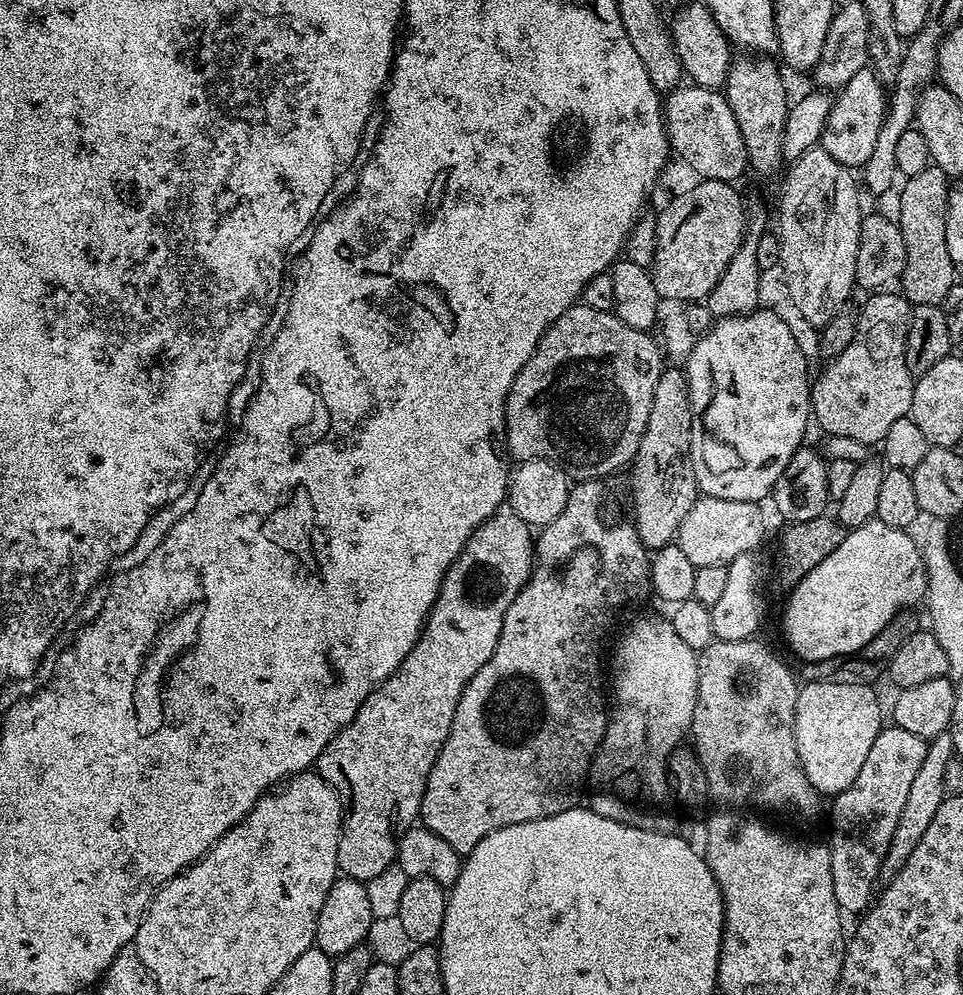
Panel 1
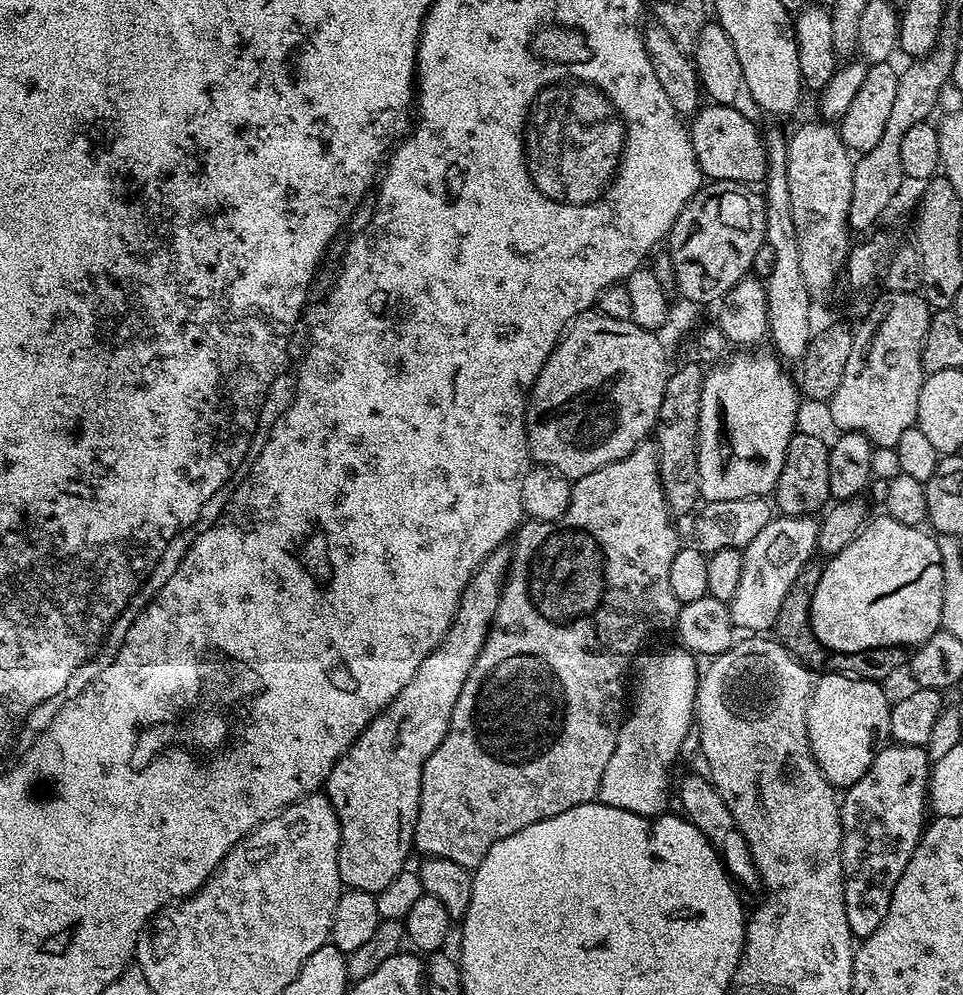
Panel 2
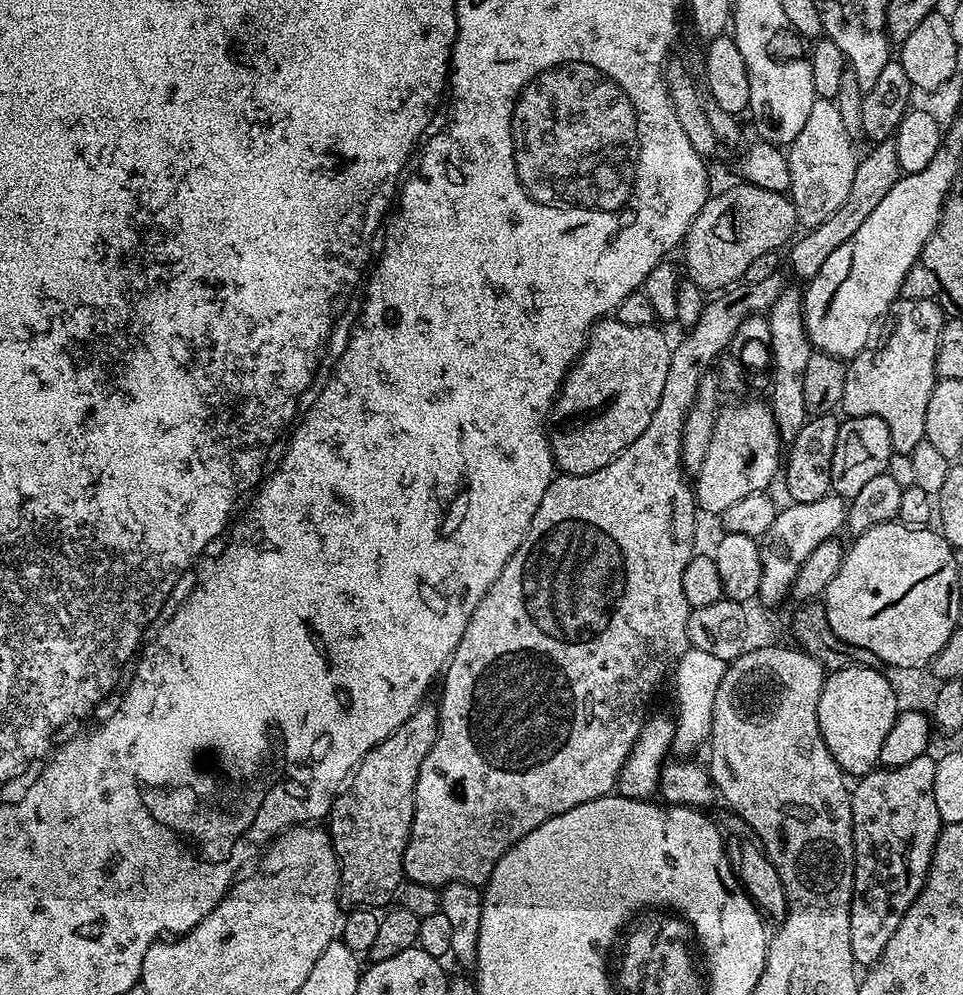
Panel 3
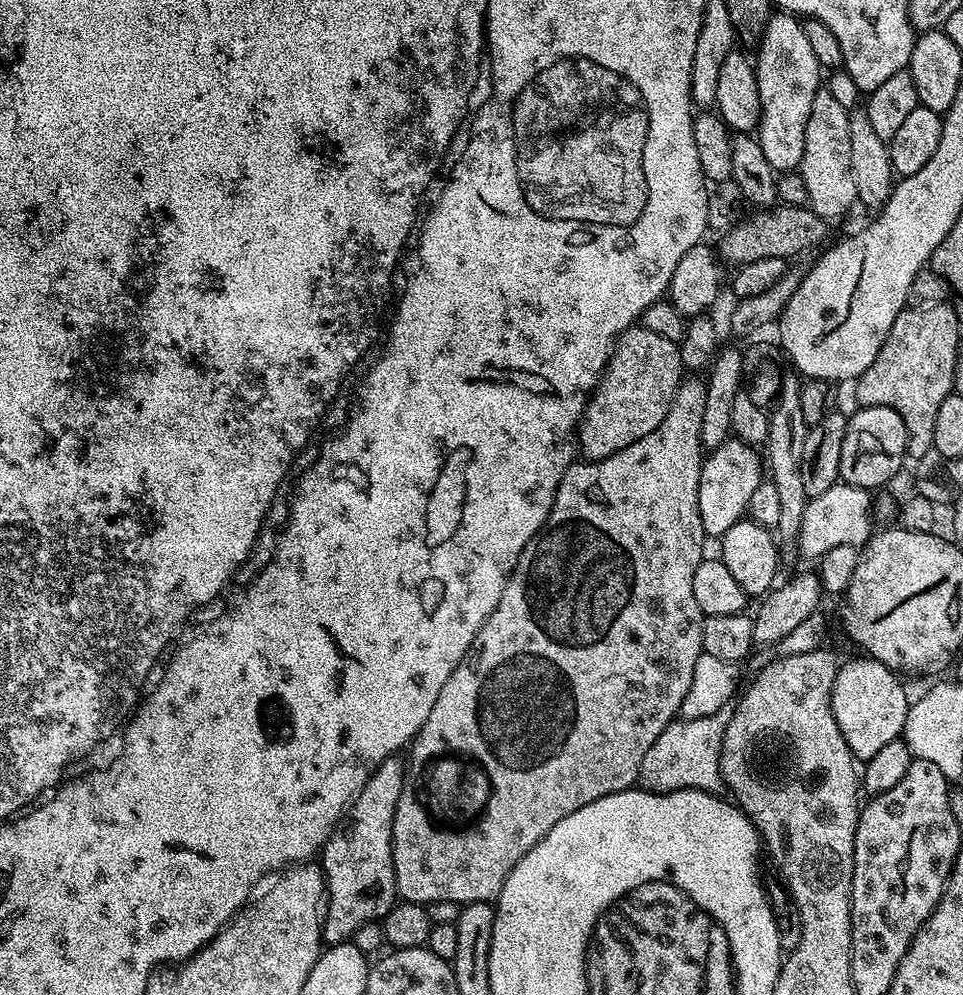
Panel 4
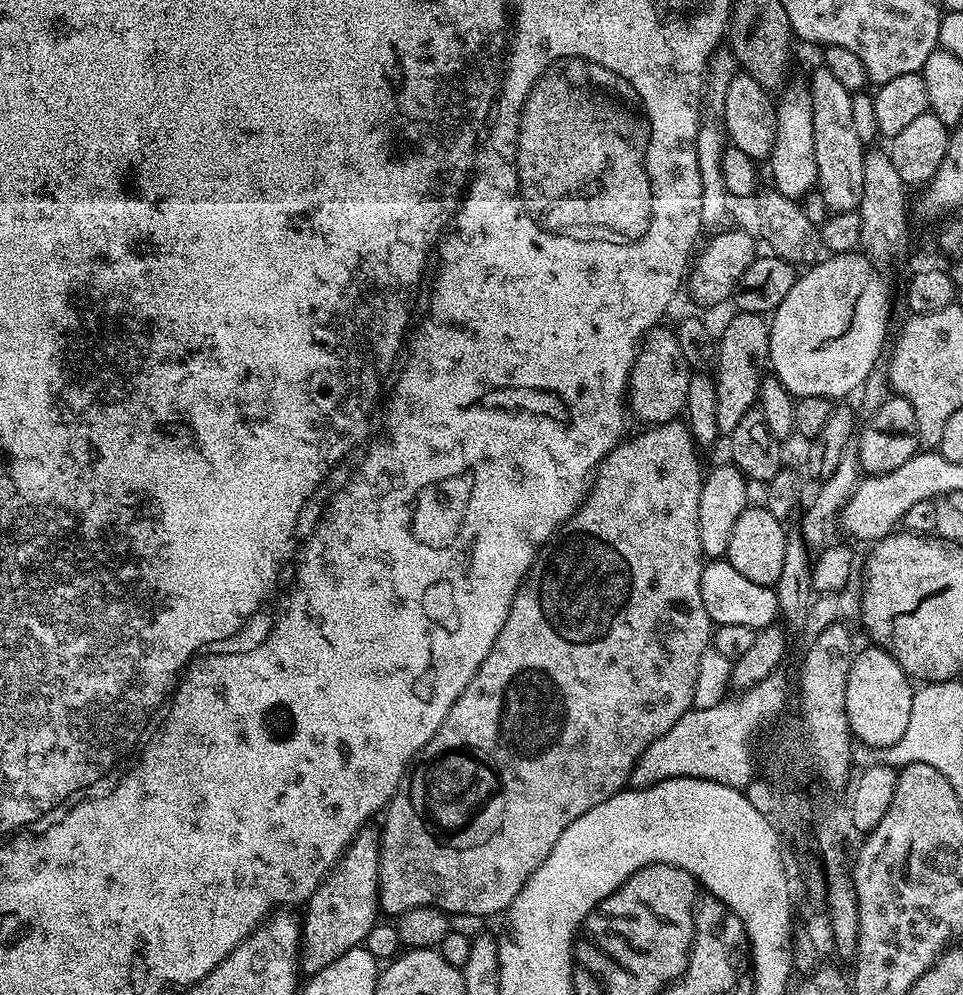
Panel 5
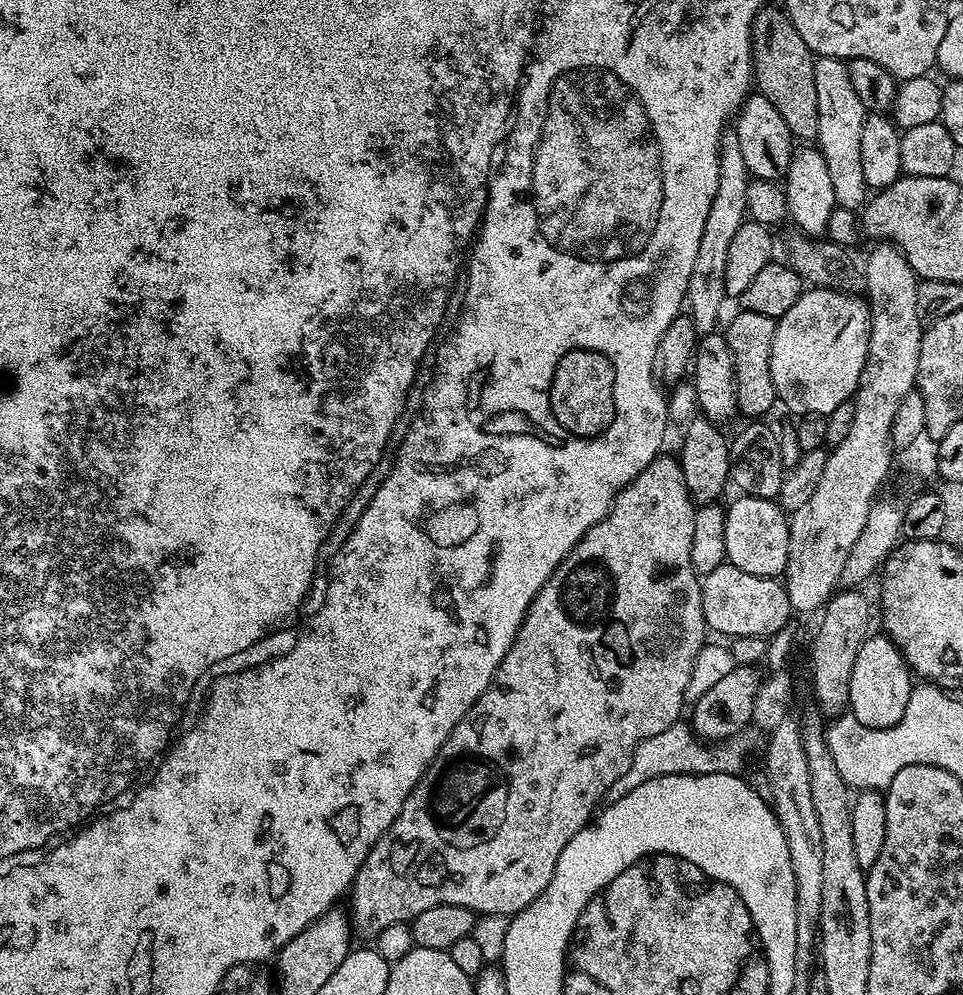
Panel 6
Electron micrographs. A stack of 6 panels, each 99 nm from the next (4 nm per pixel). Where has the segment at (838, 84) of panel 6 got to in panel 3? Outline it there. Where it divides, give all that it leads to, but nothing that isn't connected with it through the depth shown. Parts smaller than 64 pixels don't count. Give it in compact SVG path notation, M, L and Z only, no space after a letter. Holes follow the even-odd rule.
M816 99L814 106L810 106L810 114L798 138L794 138L794 142L786 148L790 170L788 192L801 225L818 227L826 218L830 218L830 214L834 214L834 210L838 210L838 206L842 206L842 202L846 202L858 159L855 146L854 140L846 132L836 101Z

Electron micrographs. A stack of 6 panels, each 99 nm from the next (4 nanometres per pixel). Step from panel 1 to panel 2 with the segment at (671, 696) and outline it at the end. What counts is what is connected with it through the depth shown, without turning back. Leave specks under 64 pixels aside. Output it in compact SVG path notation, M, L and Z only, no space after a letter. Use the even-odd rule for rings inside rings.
M683 646L660 648L657 652L644 650L634 660L634 680L636 676L636 697L631 697L624 722L620 726L618 742L614 754L610 754L610 763L602 773L599 803L614 806L618 810L630 810L639 816L657 817L665 811L668 804L668 771L672 763L677 763L682 738L693 731L696 710L696 688L700 685L697 657Z

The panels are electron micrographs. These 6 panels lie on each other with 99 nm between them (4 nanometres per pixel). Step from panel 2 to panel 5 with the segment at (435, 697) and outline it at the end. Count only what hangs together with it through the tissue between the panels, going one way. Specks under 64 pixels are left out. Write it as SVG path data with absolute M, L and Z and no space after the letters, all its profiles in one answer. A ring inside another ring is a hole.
M372 826L361 828L350 846L344 849L339 862L320 884L319 890L311 896L303 909L300 925L300 963L299 971L305 977L313 976L318 970L330 966L334 958L342 958L346 950L354 950L363 945L366 934L378 923L380 910L380 834Z

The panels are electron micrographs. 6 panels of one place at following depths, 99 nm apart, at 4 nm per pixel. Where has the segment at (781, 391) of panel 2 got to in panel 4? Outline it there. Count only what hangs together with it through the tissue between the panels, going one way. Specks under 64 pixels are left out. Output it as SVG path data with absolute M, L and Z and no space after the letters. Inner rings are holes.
M729 438L717 448L711 449L712 456L700 466L698 486L698 510L702 514L702 526L709 537L719 538L730 530L748 511L750 497L758 490L762 479L762 456L755 447L740 439Z

